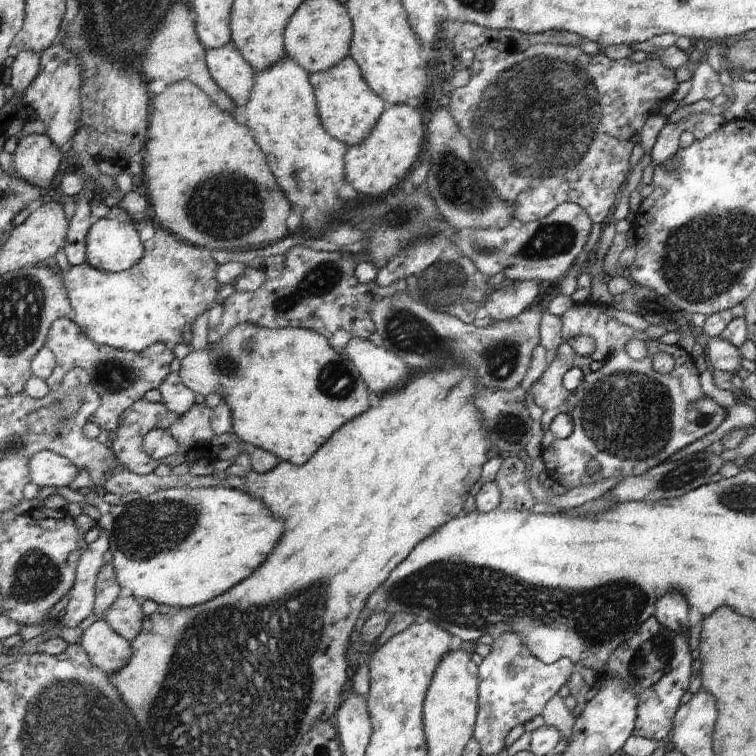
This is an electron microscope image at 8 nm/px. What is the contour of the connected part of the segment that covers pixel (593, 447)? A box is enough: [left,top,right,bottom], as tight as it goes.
[530,302,727,489]

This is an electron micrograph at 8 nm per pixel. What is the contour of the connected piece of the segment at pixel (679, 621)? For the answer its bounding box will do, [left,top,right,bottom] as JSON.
[655,593,690,632]

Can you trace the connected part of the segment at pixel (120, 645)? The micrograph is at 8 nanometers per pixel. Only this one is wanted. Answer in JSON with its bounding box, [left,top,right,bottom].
[81,619,134,675]

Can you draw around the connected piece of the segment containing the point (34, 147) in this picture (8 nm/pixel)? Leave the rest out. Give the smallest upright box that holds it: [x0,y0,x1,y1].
[13,134,64,191]

